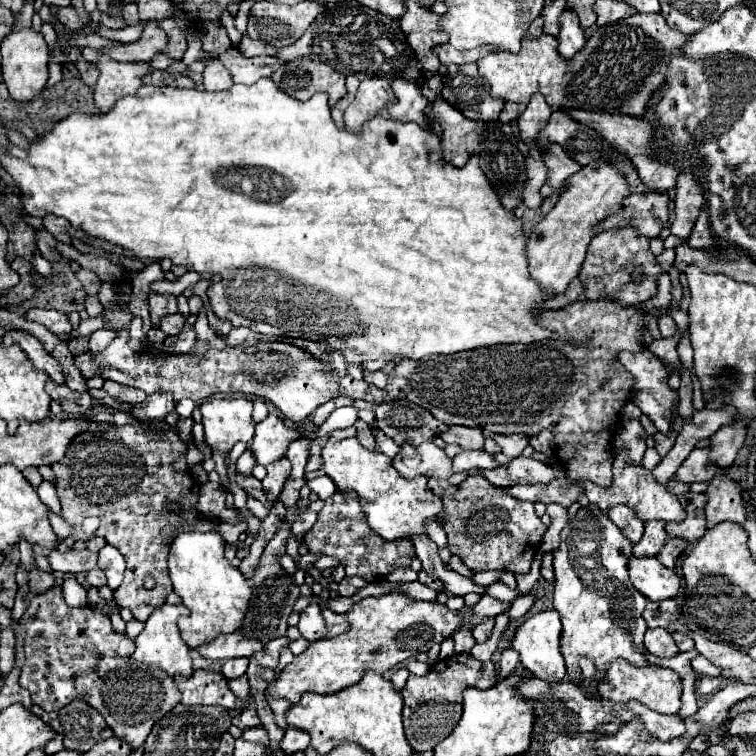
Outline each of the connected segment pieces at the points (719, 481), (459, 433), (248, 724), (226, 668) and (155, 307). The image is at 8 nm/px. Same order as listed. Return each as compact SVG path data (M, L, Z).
M713 476L707 490L707 504L705 504L705 516L707 516L707 528L713 528L719 522L737 522L743 524L747 520L747 510L741 498L741 488L735 480L729 476Z
M449 426L447 432L439 434L443 442L455 442L461 448L469 450L483 450L483 430L481 428L467 428L467 426Z
M251 696L247 698L247 708L239 714L239 718L233 718L233 724L235 724L237 728L241 728L241 730L253 728L253 726L261 726L261 722L259 722L259 718L257 718L257 714L255 714L255 702L253 702Z
M235 658L235 660L227 660L221 668L221 674L227 678L227 680L233 680L233 678L239 678L245 674L247 670L247 664L249 664L249 658Z
M151 292L151 294L149 294L149 312L151 312L151 322L157 326L161 316L177 312L177 300L175 300L175 296L153 294L153 292Z

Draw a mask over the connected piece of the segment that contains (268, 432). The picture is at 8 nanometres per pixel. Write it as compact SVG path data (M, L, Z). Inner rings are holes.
M269 414L263 422L255 426L255 436L249 444L249 452L255 462L267 466L285 456L287 446L297 440L301 434L283 424L283 420L275 414Z

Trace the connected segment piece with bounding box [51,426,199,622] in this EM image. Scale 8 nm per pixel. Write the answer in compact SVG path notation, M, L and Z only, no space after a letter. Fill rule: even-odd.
M107 426L103 430L77 434L69 442L65 456L51 464L57 476L61 518L73 526L73 538L89 540L81 530L81 522L87 516L97 516L101 524L95 536L103 536L107 544L123 554L127 570L113 596L115 602L129 608L139 622L145 622L173 592L167 572L167 538L175 538L179 524L183 524L179 532L191 530L199 518L195 508L199 484L171 466L181 452L187 452L187 446L171 430L151 432L139 426ZM167 502L175 502L179 512L167 510ZM147 576L155 578L155 588L143 586Z

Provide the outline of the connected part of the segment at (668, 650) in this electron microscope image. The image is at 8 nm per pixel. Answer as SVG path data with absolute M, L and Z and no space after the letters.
M649 628L645 632L645 648L651 654L657 656L675 656L679 650L675 646L675 640L669 632L665 632L665 628Z

